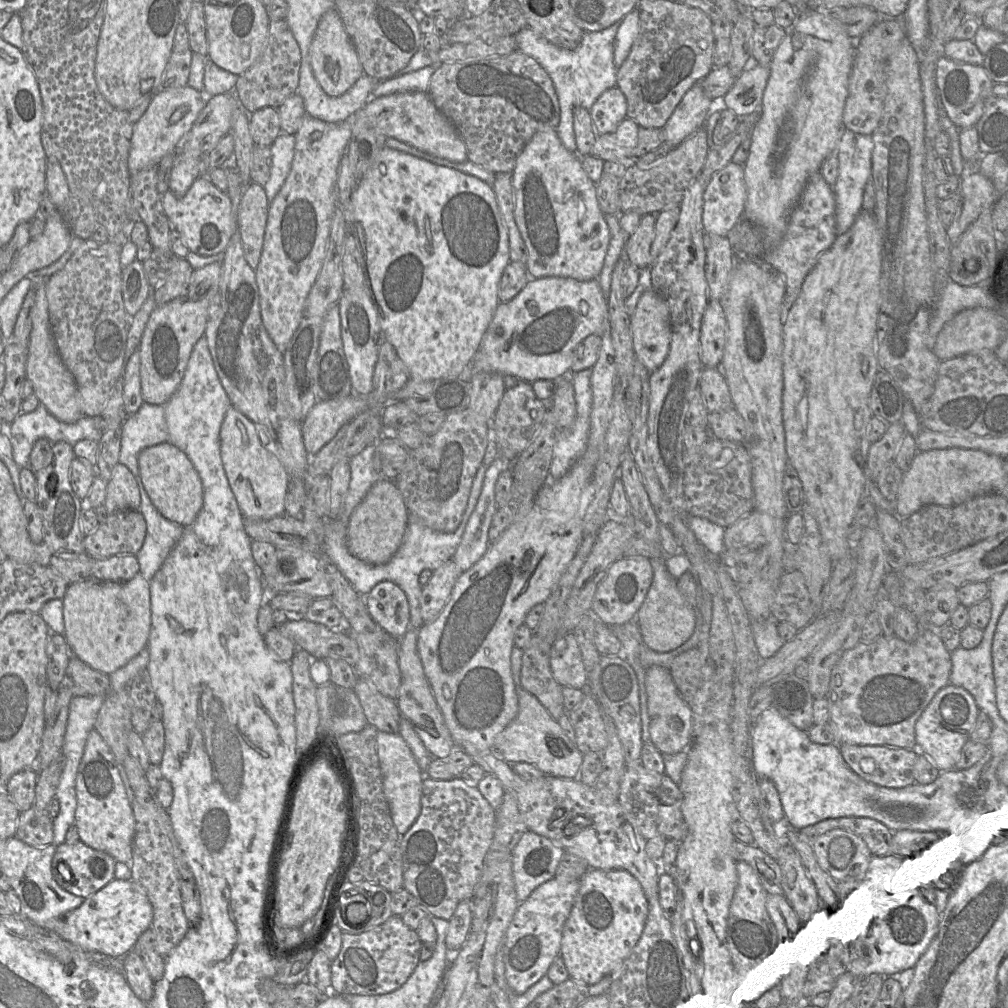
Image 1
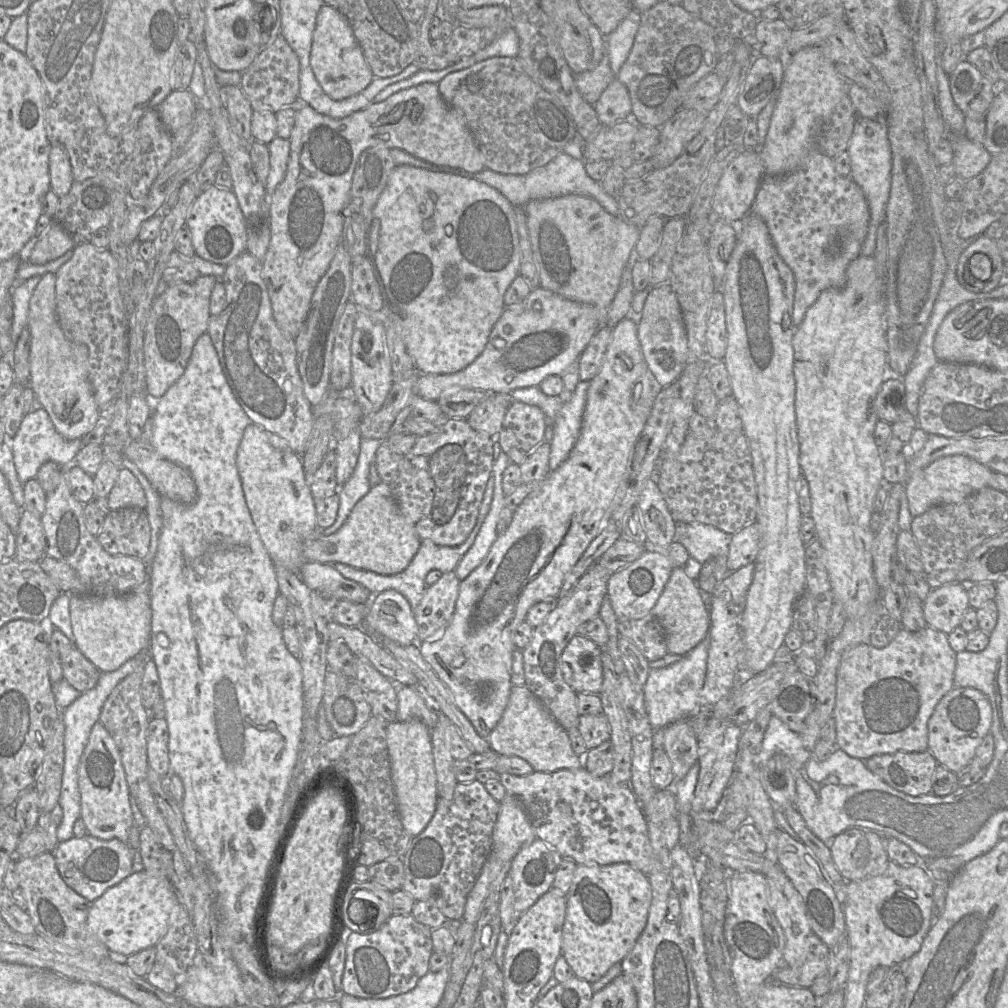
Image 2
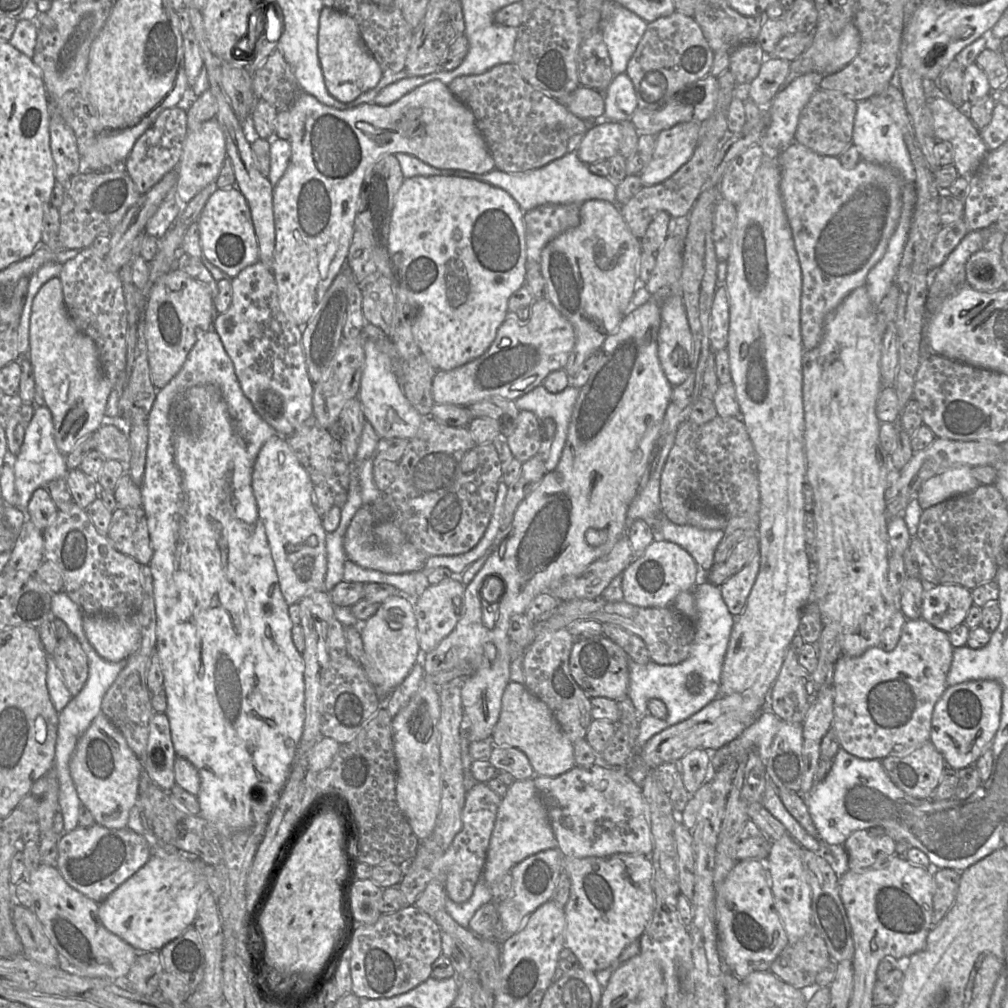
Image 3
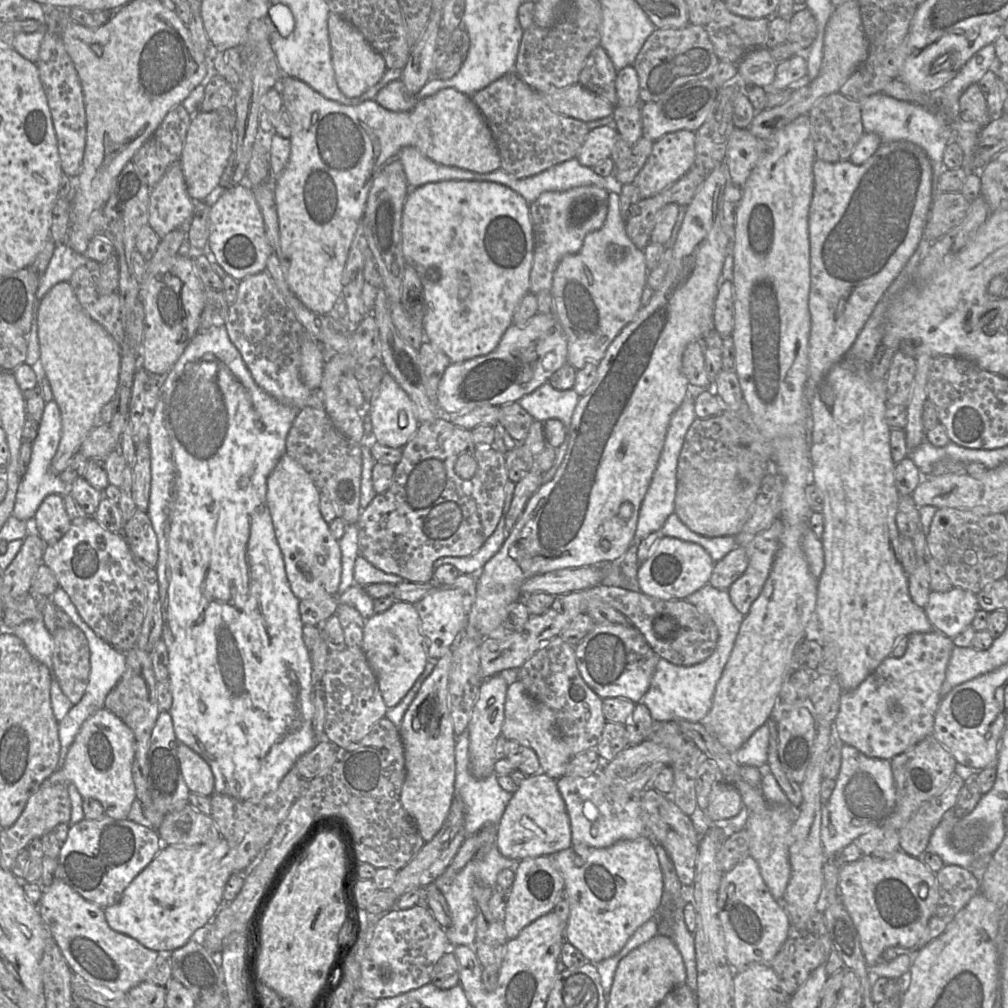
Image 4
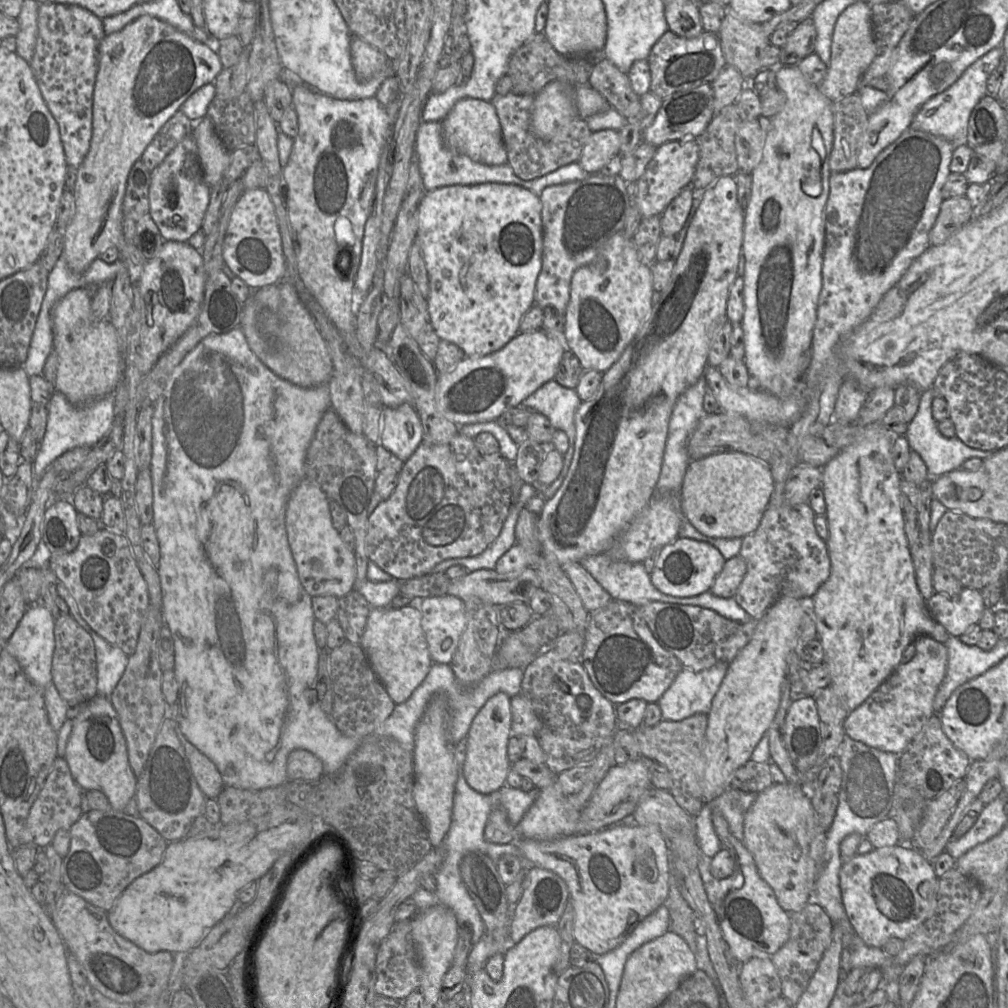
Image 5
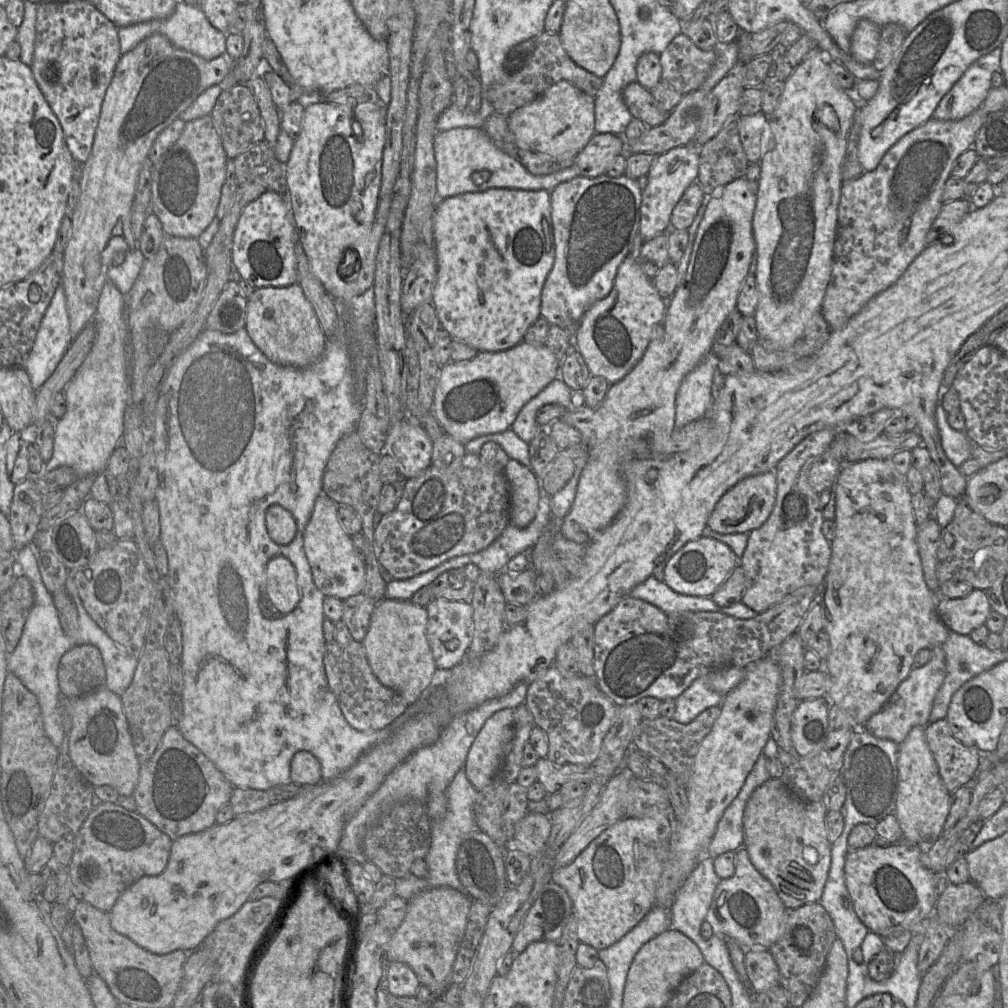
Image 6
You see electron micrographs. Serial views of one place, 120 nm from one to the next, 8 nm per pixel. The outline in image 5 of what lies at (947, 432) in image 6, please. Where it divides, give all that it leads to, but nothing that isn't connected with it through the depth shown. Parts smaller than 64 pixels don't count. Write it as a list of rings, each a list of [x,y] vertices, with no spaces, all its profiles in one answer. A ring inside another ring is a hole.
[[[933,389],[924,391],[920,395],[920,402],[915,417],[909,422],[905,436],[912,451],[917,452],[925,462],[931,478],[961,468],[963,463],[976,457],[985,460],[992,456],[994,451],[974,449],[963,443],[958,437],[944,437],[939,429],[938,422],[932,416],[931,405],[936,393]]]

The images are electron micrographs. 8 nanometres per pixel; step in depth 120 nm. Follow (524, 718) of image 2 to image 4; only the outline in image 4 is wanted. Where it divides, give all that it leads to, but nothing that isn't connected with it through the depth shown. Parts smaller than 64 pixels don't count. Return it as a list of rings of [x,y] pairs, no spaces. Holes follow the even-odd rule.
[[[519,679],[507,688],[501,736],[531,747],[539,758],[541,772],[547,776],[557,780],[565,774],[571,756],[557,729],[554,712],[533,698]]]

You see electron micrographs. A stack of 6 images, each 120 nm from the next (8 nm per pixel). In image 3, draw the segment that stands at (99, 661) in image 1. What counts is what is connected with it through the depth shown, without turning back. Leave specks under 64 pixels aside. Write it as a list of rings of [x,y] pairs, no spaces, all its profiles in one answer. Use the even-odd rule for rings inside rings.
[[[138,613],[122,617],[84,614],[82,625],[89,643],[108,662],[127,660],[138,648]]]

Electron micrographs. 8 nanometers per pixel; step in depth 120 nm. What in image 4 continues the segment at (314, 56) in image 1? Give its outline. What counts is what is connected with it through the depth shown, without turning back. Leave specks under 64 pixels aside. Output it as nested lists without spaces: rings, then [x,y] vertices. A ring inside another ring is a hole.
[[[330,13],[327,25],[331,59],[338,88],[347,98],[358,98],[377,84],[386,73],[385,60],[371,47],[363,35],[343,17]]]

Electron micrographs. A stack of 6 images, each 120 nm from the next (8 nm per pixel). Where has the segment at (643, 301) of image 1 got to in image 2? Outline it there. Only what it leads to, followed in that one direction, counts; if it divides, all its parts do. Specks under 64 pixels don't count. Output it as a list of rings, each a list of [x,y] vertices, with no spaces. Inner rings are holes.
[[[669,283],[649,289],[643,310],[637,318],[637,335],[649,370],[661,387],[673,384],[682,374],[688,354],[688,340],[682,310]]]

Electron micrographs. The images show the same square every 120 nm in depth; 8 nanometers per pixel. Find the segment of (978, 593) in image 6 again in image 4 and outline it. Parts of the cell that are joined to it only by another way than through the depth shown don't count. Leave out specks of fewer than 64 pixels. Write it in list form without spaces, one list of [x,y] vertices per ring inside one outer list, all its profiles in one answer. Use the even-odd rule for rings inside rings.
[[[960,587],[946,592],[931,590],[924,608],[934,630],[950,639],[971,626],[979,609],[976,594]]]

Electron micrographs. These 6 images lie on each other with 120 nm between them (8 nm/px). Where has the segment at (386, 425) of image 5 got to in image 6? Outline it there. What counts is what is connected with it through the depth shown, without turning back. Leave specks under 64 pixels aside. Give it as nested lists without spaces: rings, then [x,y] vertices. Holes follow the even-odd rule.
[[[403,419],[391,425],[385,451],[397,461],[406,479],[424,472],[432,464],[432,441],[417,423]]]

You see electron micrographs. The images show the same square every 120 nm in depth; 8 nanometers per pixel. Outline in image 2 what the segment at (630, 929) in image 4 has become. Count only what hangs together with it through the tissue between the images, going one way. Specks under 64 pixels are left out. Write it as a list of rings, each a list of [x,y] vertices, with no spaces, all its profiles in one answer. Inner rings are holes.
[[[628,863],[577,866],[573,883],[566,896],[567,910],[562,932],[562,955],[576,977],[593,984],[614,964],[626,958],[646,927],[651,899],[648,876]]]

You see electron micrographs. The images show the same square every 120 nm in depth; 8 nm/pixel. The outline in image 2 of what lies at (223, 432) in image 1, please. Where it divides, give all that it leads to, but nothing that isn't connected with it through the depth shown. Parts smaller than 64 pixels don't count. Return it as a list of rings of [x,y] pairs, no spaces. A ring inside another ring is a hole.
[[[254,423],[246,427],[237,450],[237,468],[247,507],[272,562],[298,573],[308,561],[302,550],[303,540],[318,528],[314,497],[301,458],[273,447],[266,432]]]

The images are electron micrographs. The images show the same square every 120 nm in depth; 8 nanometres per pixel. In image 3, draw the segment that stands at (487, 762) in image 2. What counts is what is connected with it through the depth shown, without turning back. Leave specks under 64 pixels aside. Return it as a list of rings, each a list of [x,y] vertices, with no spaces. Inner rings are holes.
[[[495,746],[488,761],[498,770],[513,775],[515,780],[533,778],[535,772],[527,755],[511,746]]]

